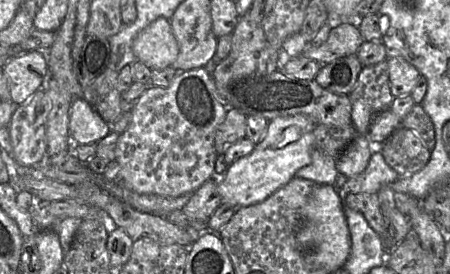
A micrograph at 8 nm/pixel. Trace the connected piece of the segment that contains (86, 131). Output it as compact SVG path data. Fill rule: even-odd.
M83 98L72 101L69 116L69 131L74 145L97 144L111 131L93 107Z

